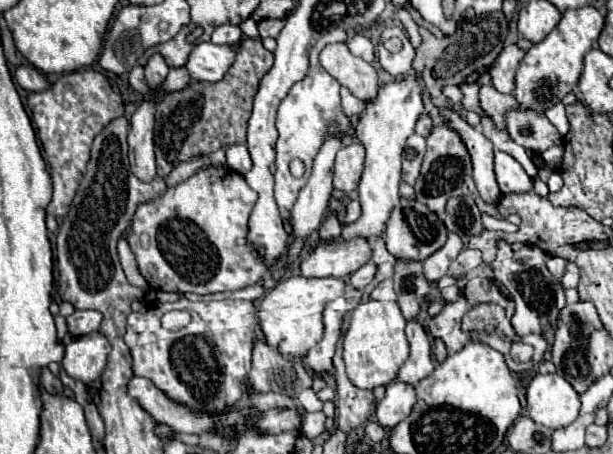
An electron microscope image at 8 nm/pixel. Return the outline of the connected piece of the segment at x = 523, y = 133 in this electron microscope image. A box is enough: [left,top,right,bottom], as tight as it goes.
[507,111,563,153]

